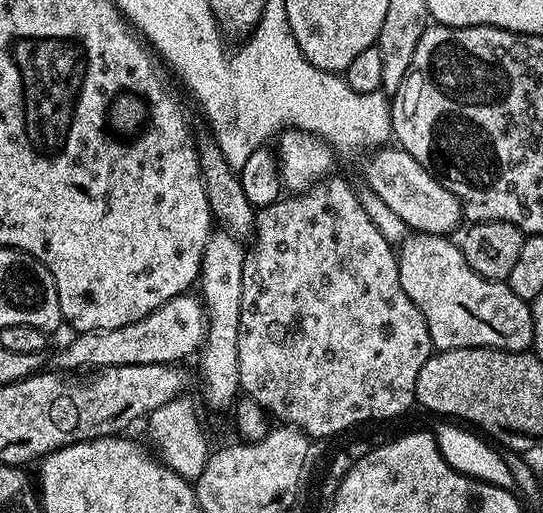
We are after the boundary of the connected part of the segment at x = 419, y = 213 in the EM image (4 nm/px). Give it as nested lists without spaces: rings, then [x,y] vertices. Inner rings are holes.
[[[380,148],[371,155],[368,167],[364,170],[364,178],[367,189],[370,189],[381,198],[386,208],[394,212],[406,223],[409,231],[421,234],[439,234],[441,236],[451,235],[452,229],[462,222],[462,207],[460,199],[442,185],[438,179],[414,156],[410,156],[399,148]]]

